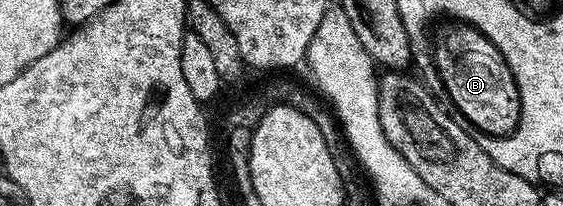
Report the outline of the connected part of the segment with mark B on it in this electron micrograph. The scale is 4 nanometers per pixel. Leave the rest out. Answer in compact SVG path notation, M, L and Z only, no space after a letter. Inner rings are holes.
M461 23L456 27L458 29L451 30L445 37L449 65L441 69L441 81L453 100L452 108L477 133L486 133L488 137L508 137L521 118L521 96L515 75L491 39L484 37L472 25Z

